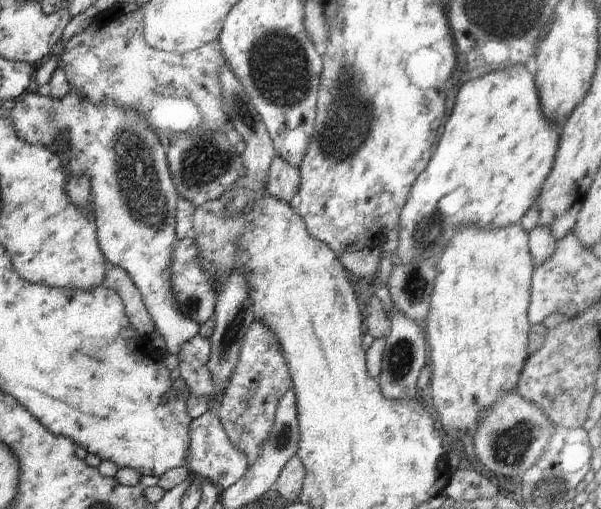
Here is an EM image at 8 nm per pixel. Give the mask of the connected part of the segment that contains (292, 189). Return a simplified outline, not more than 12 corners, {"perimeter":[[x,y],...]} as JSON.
{"perimeter":[[276,156],[268,194],[286,203],[298,193],[300,170]]}

